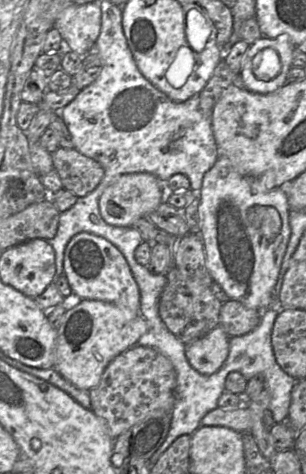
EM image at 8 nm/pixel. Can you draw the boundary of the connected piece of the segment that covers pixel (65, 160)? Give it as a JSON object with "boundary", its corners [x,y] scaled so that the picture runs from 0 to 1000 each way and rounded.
{"boundary":[[[193,308],[170,323],[170,338],[206,397],[255,418],[301,405],[340,371],[340,357],[324,342],[271,327],[245,312],[216,314]]]}

